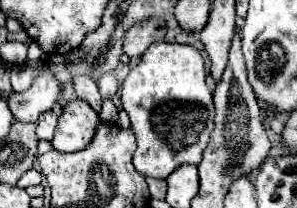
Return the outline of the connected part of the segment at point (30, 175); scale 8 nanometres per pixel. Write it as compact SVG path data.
M31 168L29 172L25 172L23 176L21 176L21 180L17 182L17 186L19 188L29 188L29 186L35 186L35 184L41 184L41 174L35 170L35 168Z

